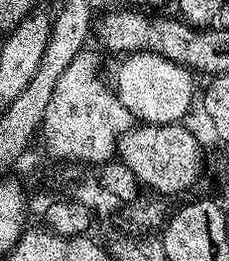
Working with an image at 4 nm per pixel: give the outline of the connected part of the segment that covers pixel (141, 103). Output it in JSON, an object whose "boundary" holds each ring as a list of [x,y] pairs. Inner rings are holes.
{"boundary":[[[132,53],[121,58],[114,69],[112,92],[139,122],[148,125],[173,125],[195,104],[195,74],[182,65],[172,63],[155,53]]]}

